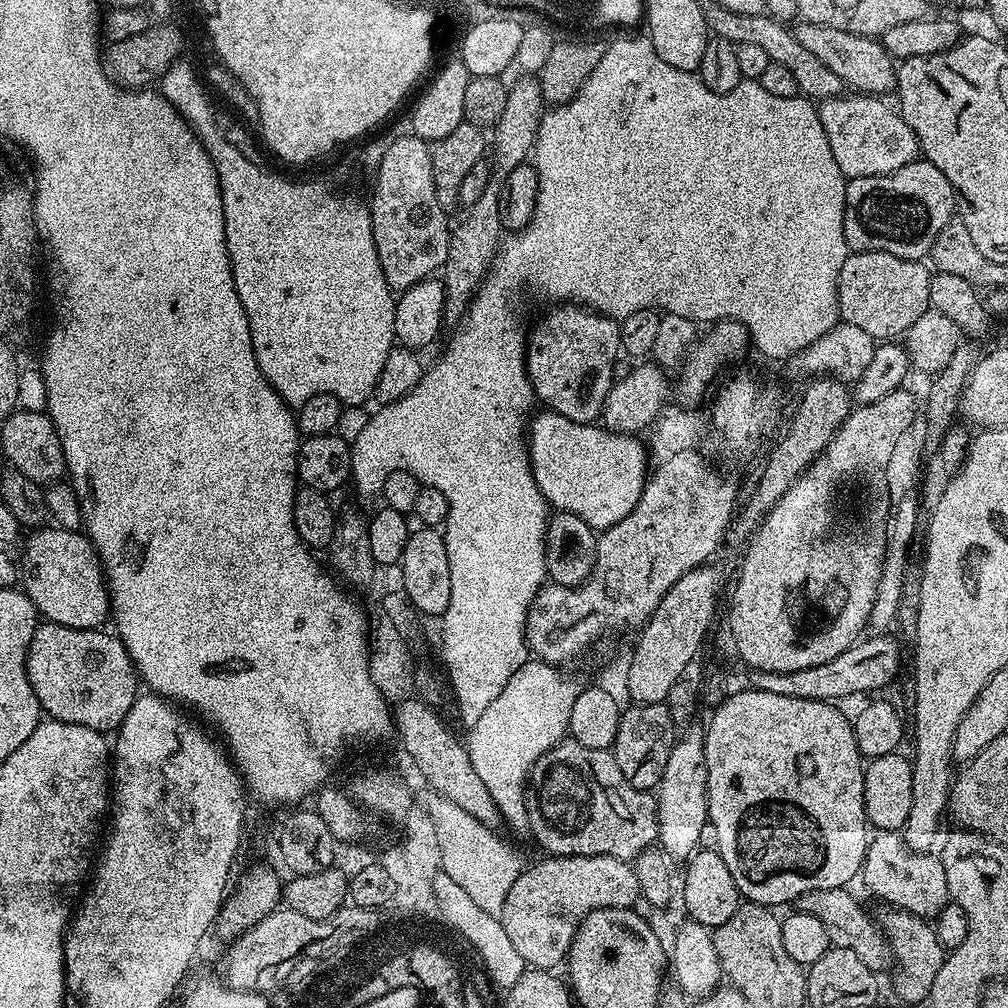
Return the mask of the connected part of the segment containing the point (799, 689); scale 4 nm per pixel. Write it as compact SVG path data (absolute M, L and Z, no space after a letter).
M878 634L857 641L847 648L838 658L822 666L810 666L810 670L793 672L757 672L753 671L751 687L766 694L786 694L786 698L806 698L807 700L827 700L841 702L847 696L872 692L886 685L896 674L900 664L900 652L897 644L888 636Z

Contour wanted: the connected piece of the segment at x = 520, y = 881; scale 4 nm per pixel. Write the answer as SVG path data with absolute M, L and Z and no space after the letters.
M548 856L533 868L525 867L509 888L498 911L498 919L506 930L511 945L529 969L556 970L565 963L572 935L585 916L599 908L631 908L641 899L633 865L613 856Z

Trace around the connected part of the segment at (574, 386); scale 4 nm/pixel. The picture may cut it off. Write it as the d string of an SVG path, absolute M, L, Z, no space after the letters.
M557 303L536 325L531 325L526 336L526 355L524 361L528 367L528 381L537 401L545 409L562 414L579 424L591 424L601 419L606 394L610 394L612 385L612 367L621 351L620 326L617 321L600 312L593 312L578 304Z

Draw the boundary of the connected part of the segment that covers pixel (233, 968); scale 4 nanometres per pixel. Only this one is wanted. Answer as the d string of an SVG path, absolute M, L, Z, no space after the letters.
M287 906L266 914L250 930L246 930L237 936L232 948L228 952L228 961L224 964L224 976L222 980L225 985L241 992L247 990L248 984L256 984L256 968L264 968L264 964L274 964L279 957L288 960L292 952L300 952L304 948L302 942L312 944L312 940L332 940L332 936L340 936L344 928L350 928L348 920L352 920L350 914L356 914L355 906L345 906L332 915L328 920L311 920L306 914L298 914Z

